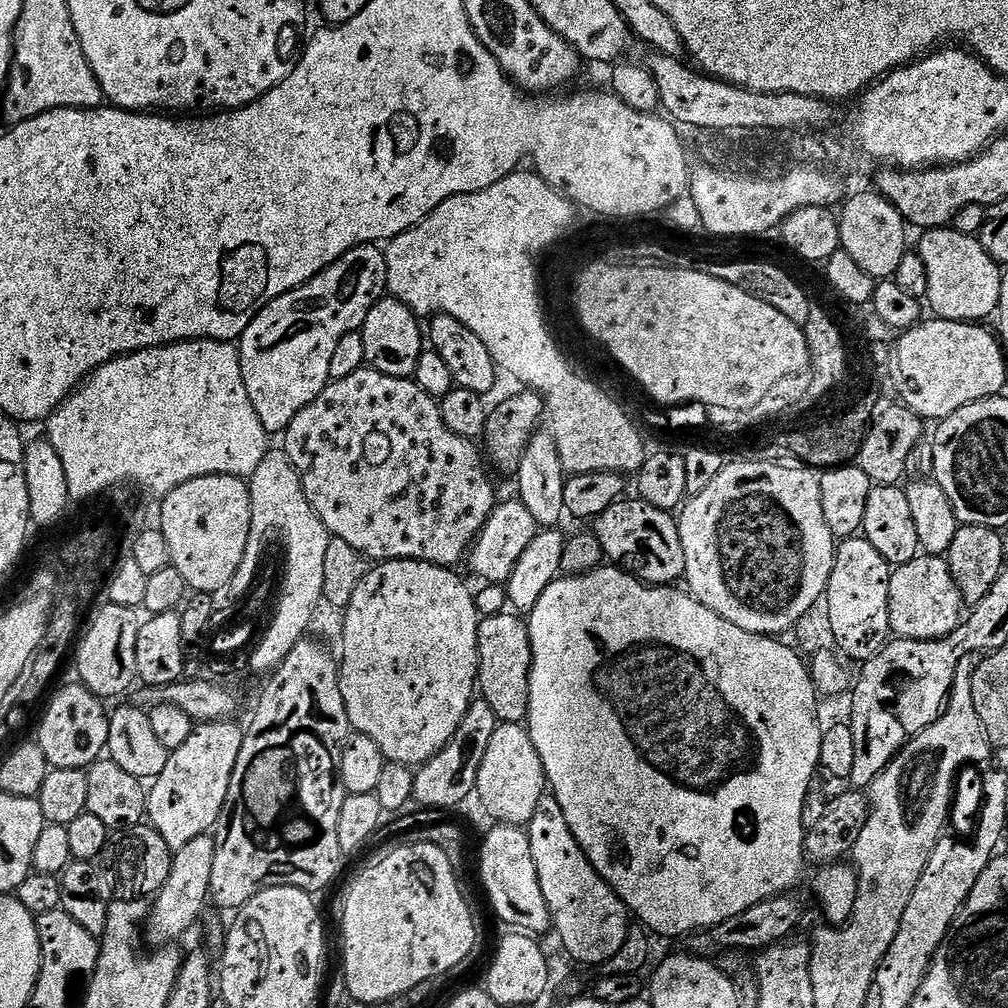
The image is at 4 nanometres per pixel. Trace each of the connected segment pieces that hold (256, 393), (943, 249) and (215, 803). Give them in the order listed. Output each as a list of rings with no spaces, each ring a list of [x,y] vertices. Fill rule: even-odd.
[[[363,244],[350,250],[338,262],[310,278],[302,286],[274,298],[253,318],[250,326],[241,334],[238,341],[242,382],[246,382],[246,394],[250,394],[250,406],[269,434],[283,434],[294,422],[294,417],[306,410],[324,387],[333,379],[332,363],[336,360],[336,351],[340,348],[344,336],[359,333],[366,322],[366,314],[385,295],[388,286],[386,278],[386,258],[377,245]]]
[[[951,226],[929,228],[921,236],[918,251],[926,262],[926,278],[930,278],[926,304],[932,307],[931,315],[961,322],[984,322],[991,312],[993,315],[1000,306],[1002,268],[986,254],[979,239],[958,234]]]
[[[210,720],[200,722],[193,727],[190,738],[182,742],[182,746],[171,749],[166,762],[166,770],[151,781],[146,792],[146,820],[162,834],[166,846],[173,850],[186,846],[186,842],[194,842],[194,838],[207,836],[220,821],[224,803],[233,791],[232,775],[238,762],[238,754],[242,754],[242,742],[245,729],[239,728],[232,720]]]

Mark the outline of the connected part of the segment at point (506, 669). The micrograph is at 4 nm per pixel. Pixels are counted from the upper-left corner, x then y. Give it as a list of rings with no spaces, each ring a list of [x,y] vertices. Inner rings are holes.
[[[503,610],[485,616],[478,626],[478,658],[480,678],[479,699],[490,702],[497,721],[502,724],[524,724],[530,706],[530,670],[532,647],[528,621],[512,610]]]

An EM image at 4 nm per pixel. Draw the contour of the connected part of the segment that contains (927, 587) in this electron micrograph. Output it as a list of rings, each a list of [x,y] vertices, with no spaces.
[[[921,554],[892,572],[889,591],[891,633],[897,639],[932,641],[949,636],[961,623],[964,603],[945,557]]]

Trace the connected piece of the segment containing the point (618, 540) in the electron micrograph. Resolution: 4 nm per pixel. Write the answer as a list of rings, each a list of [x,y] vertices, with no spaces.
[[[625,498],[619,500],[610,510],[606,510],[594,521],[594,535],[598,542],[602,542],[605,557],[615,567],[627,572],[634,580],[644,586],[672,586],[684,575],[686,554],[682,554],[682,538],[677,517],[671,512],[663,512],[639,498]]]

